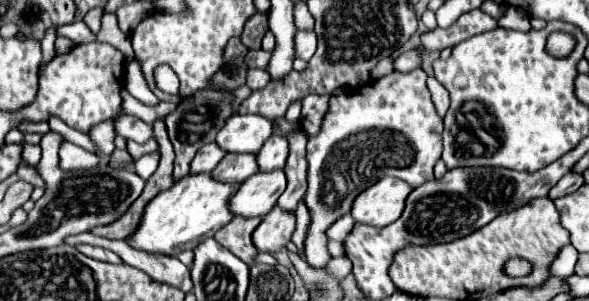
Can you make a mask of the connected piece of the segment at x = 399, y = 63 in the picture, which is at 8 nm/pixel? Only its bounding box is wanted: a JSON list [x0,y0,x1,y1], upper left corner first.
[393,50,421,72]

